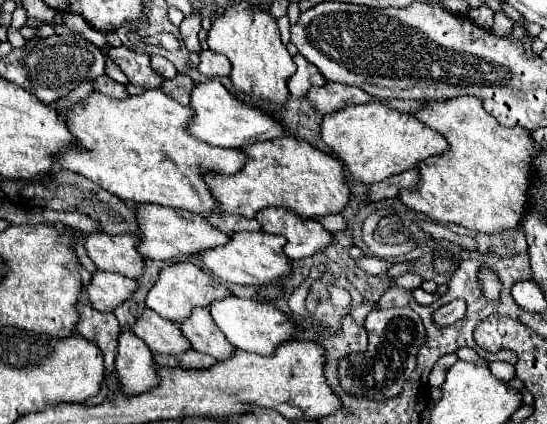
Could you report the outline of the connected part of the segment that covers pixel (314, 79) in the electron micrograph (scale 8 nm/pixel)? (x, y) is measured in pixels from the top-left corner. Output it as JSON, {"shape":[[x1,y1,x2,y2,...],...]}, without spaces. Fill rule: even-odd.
{"shape":[[297,55,293,61,297,65,297,71,287,83,289,83,291,97,301,99,313,85,323,85,325,79,323,79,323,75,319,75,319,71,315,71,315,65,307,63,307,59,303,59,301,55]]}

